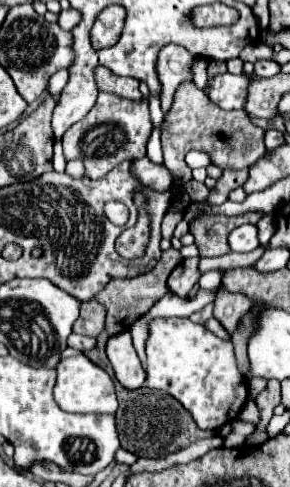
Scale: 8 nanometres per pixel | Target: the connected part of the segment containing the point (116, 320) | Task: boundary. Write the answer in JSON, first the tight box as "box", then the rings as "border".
{"box":[85,249,183,375],"border":[[[177,249],[163,251],[159,263],[155,265],[155,269],[153,269],[151,273],[147,273],[147,275],[143,275],[143,277],[137,277],[137,279],[133,279],[133,281],[111,281],[111,283],[103,289],[103,293],[99,293],[97,301],[103,303],[105,309],[107,309],[107,323],[105,323],[103,333],[97,337],[97,347],[91,349],[91,351],[87,351],[85,355],[87,355],[95,365],[99,365],[101,369],[105,369],[109,375],[113,373],[113,369],[111,369],[109,359],[107,359],[107,353],[105,353],[105,343],[107,343],[107,339],[109,339],[111,335],[121,333],[123,329],[129,329],[145,311],[149,311],[149,309],[169,291],[169,289],[167,289],[167,277],[169,277],[169,273],[175,269],[175,265],[179,265],[181,259],[183,259],[183,257],[181,257],[181,253],[179,253]]]}

